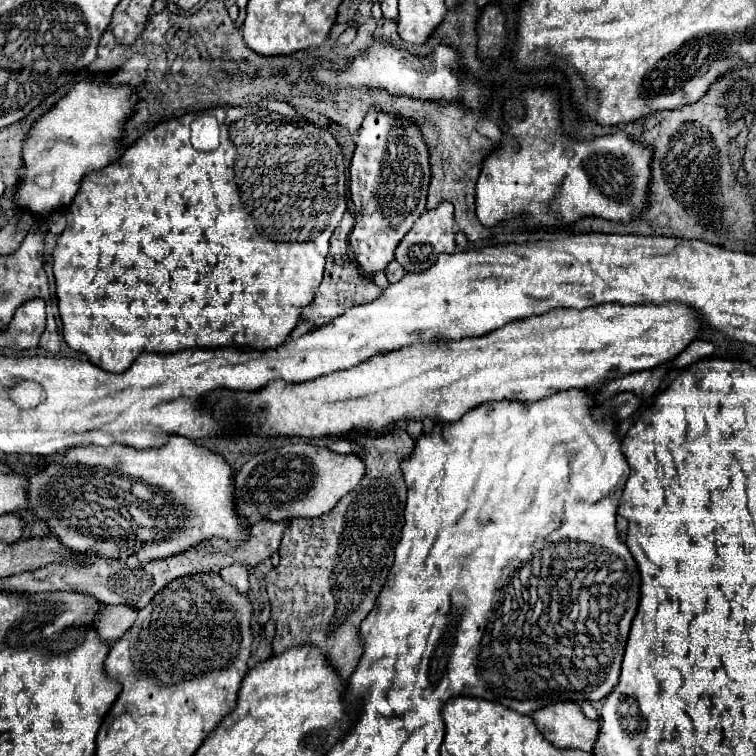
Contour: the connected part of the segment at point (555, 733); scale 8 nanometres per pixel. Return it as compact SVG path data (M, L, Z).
M554 702L532 714L538 732L556 748L580 748L592 752L598 724L588 720L576 702Z

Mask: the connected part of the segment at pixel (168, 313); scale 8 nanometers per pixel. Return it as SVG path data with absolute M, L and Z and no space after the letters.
M240 106L240 108L220 108L220 118L226 118L228 124L218 123L218 148L212 152L198 152L192 148L192 122L202 116L202 114L210 114L208 112L188 112L182 118L174 118L168 122L158 124L156 128L152 128L150 132L146 132L140 140L136 140L130 148L124 150L124 156L120 156L118 160L114 160L112 164L108 164L104 170L100 172L92 172L88 176L84 176L80 190L76 194L76 198L72 200L72 204L66 208L66 218L68 218L68 228L58 236L56 248L54 248L54 278L56 278L56 296L58 296L58 308L60 308L60 318L62 318L62 334L66 344L76 350L76 352L84 352L92 364L104 368L106 372L124 372L132 360L136 360L136 356L140 356L144 350L152 352L152 354L170 354L170 352L180 352L180 350L188 350L188 348L228 348L228 346L238 346L238 348L254 348L254 350L270 350L280 346L290 332L296 328L298 318L302 314L302 308L308 306L314 300L314 294L322 282L322 272L324 272L324 260L328 254L328 240L334 234L334 230L338 228L344 212L346 212L346 166L344 166L344 158L342 158L342 150L336 144L336 140L332 138L332 134L328 130L322 130L320 126L314 126L310 122L298 122L294 118L286 118L280 116L276 112L270 112L266 108L260 106Z

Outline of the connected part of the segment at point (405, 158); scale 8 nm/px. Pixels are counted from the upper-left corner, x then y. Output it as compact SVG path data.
M370 110L356 140L350 162L350 198L356 224L350 234L350 248L366 276L384 270L404 234L426 210L430 184L428 150L420 132L406 120Z

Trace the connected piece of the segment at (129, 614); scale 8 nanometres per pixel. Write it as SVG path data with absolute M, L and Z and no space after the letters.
M104 604L104 612L100 614L100 618L94 622L94 628L100 636L100 640L104 640L106 644L114 644L120 640L120 636L124 636L128 632L128 628L132 628L132 622L136 620L138 610L126 604Z

